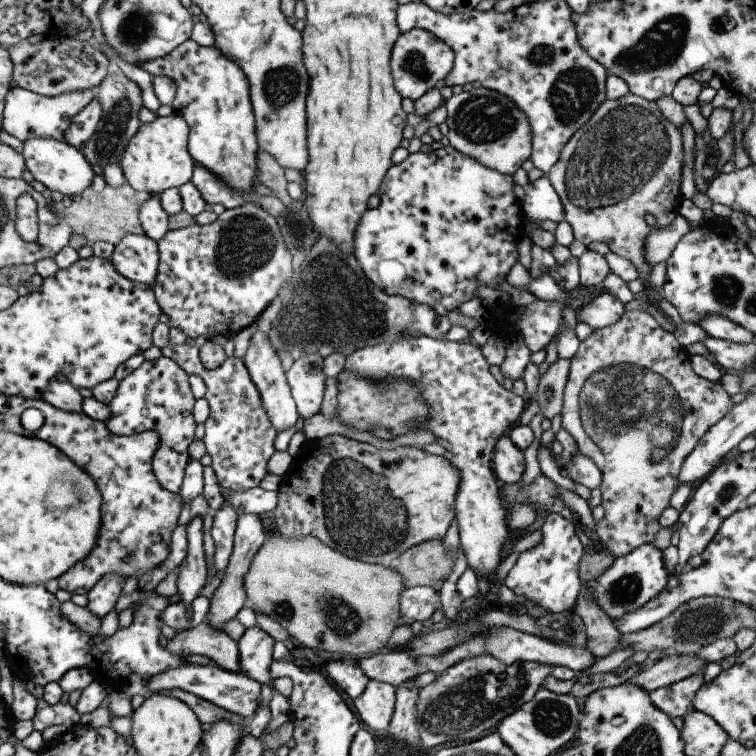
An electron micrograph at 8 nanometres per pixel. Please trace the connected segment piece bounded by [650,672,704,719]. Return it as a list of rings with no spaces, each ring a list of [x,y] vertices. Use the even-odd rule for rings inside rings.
[[[698,672],[672,686],[653,690],[650,693],[650,700],[671,719],[676,717],[683,719],[693,708],[694,696],[703,684],[704,674]]]

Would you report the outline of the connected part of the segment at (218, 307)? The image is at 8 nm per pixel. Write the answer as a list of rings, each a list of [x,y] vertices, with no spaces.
[[[246,202],[233,209],[226,209],[214,222],[192,225],[166,232],[157,242],[159,248],[158,276],[151,284],[156,302],[168,315],[169,328],[178,328],[189,341],[198,336],[212,338],[222,334],[231,338],[255,322],[266,306],[279,295],[282,286],[289,286],[294,274],[292,255],[284,244],[277,218],[266,212],[260,204]]]

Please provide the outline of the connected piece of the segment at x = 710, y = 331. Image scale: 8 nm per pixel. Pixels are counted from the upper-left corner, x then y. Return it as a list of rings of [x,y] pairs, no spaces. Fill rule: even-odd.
[[[706,314],[706,316],[701,317],[697,325],[709,337],[714,337],[715,339],[738,344],[748,344],[754,340],[754,333],[748,332],[743,326],[728,320],[725,316],[720,316],[720,314]]]

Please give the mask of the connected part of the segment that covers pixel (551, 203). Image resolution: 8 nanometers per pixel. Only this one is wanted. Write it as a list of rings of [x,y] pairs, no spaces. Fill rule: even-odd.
[[[547,176],[526,185],[519,206],[530,221],[552,220],[558,224],[565,220],[564,204]]]

